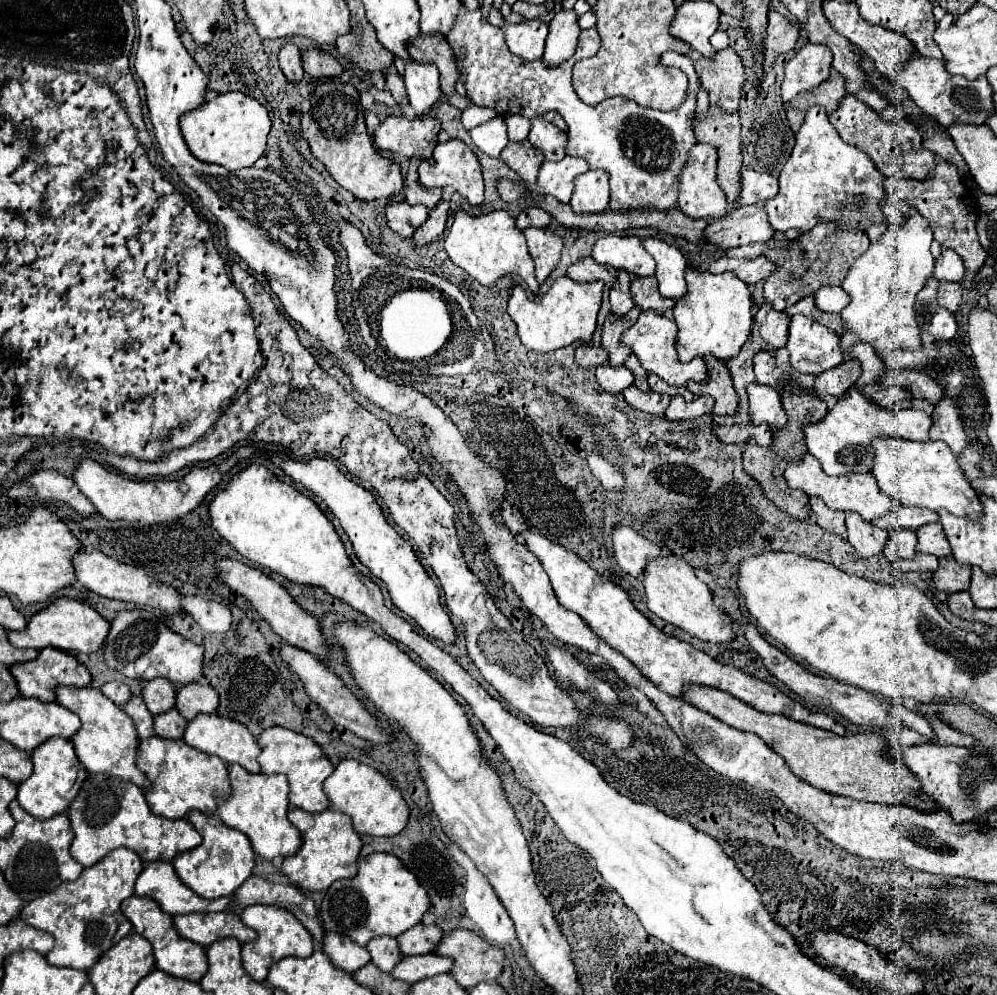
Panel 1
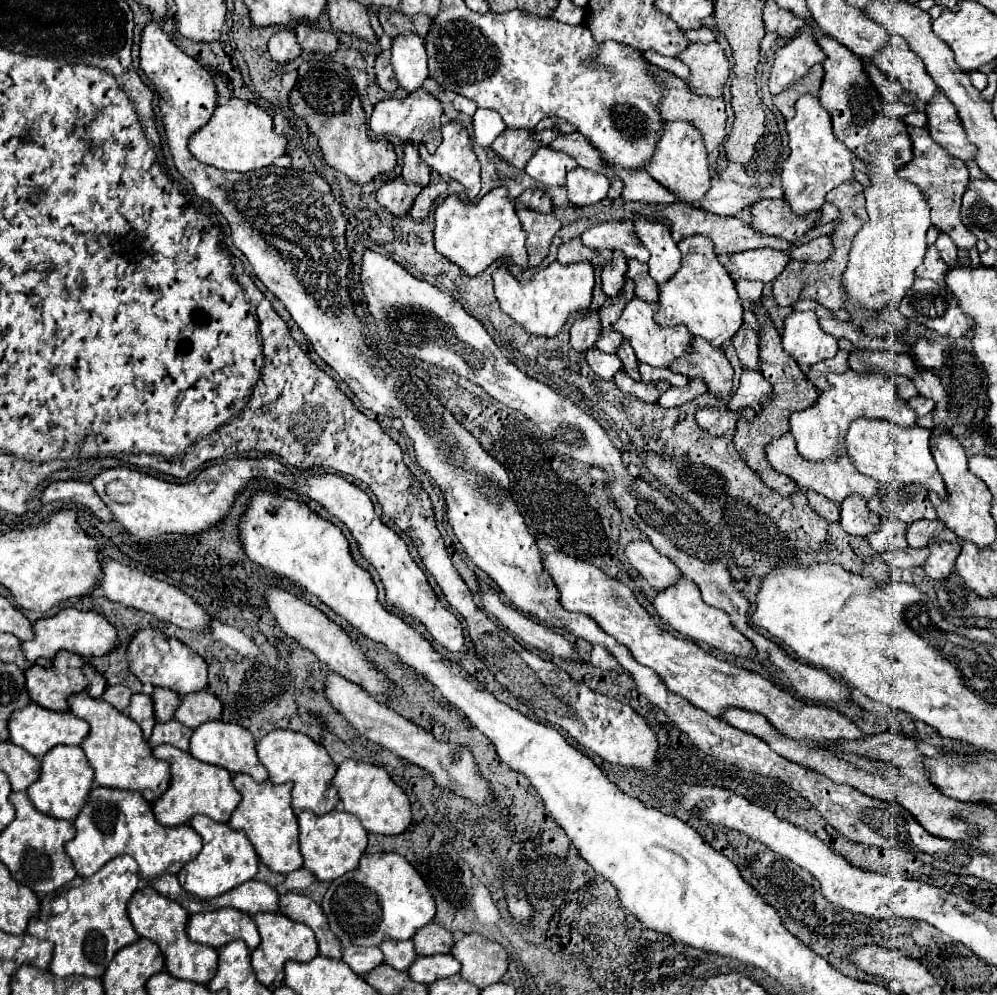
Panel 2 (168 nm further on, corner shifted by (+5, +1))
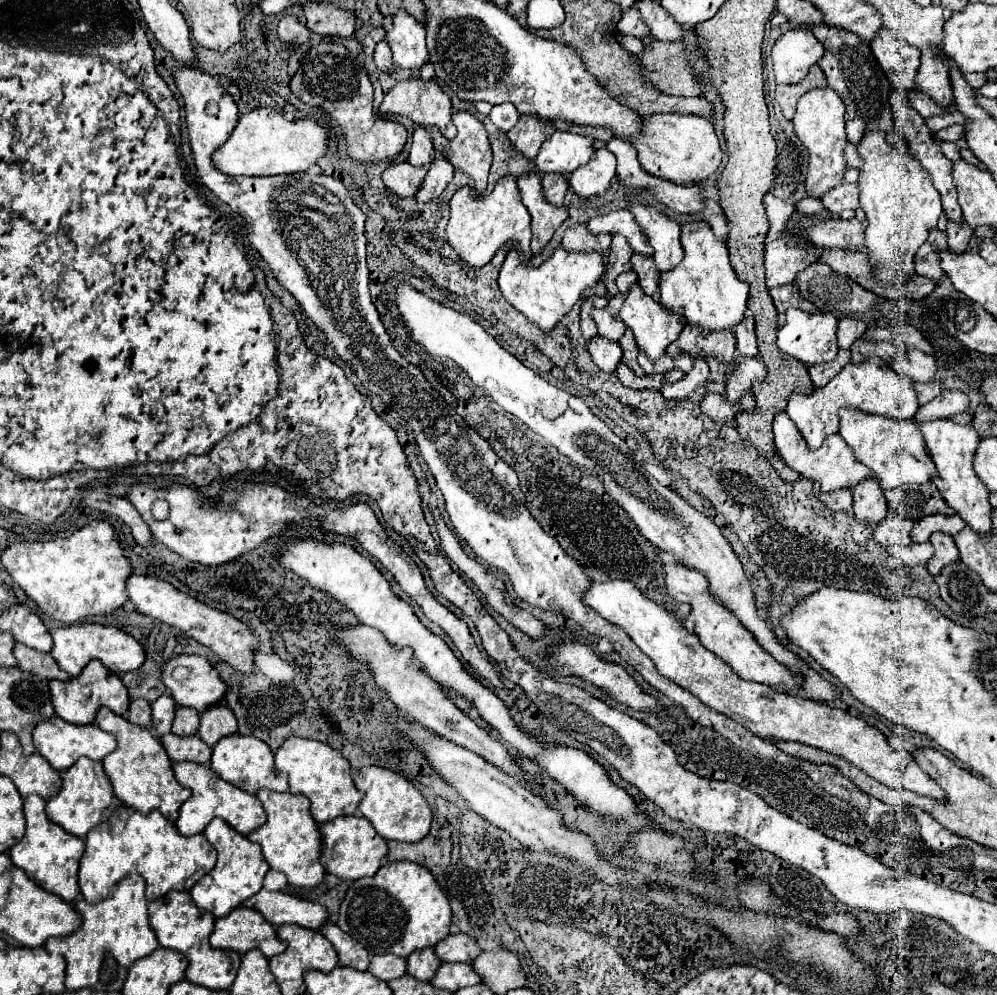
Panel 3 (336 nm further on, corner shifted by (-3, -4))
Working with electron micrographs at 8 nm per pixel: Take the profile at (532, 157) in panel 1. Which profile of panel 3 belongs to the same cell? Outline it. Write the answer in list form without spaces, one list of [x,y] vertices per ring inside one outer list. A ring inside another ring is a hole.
[[[518,119],[516,127],[508,131],[508,139],[516,151],[526,159],[536,159],[542,143],[554,133],[552,123],[536,123],[536,119]]]

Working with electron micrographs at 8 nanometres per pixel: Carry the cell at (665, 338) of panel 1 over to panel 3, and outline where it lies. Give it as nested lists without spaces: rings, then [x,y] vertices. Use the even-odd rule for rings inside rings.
[[[632,285],[630,293],[620,309],[620,319],[624,321],[624,325],[628,329],[632,329],[640,351],[646,353],[650,361],[658,361],[666,353],[666,347],[670,343],[674,343],[684,329],[684,323],[680,323],[680,319],[676,319],[676,315],[668,315],[668,311],[664,311],[664,307],[660,307],[660,303],[654,301],[654,297],[648,297],[640,289],[640,285]]]

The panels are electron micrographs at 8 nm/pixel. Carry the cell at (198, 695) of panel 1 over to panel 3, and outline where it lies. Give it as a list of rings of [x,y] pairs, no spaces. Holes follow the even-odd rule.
[[[212,705],[200,713],[198,735],[210,747],[216,743],[216,739],[220,739],[224,735],[232,735],[232,733],[238,733],[238,727],[236,727],[236,717],[234,717],[230,707]]]

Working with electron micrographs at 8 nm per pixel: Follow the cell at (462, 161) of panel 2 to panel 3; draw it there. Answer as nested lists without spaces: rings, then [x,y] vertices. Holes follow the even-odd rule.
[[[454,113],[452,121],[458,129],[456,137],[452,141],[446,141],[438,131],[432,131],[434,147],[436,151],[446,155],[454,169],[468,173],[474,179],[478,195],[482,195],[486,189],[488,169],[492,165],[492,151],[486,137],[486,129],[470,113]]]

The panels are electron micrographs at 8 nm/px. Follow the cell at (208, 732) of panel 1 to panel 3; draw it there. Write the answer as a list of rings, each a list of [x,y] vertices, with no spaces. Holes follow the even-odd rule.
[[[226,735],[212,747],[210,767],[228,783],[234,783],[246,793],[256,793],[258,789],[266,787],[272,791],[288,791],[288,779],[280,777],[274,769],[274,753],[270,747],[260,741],[258,737],[244,737],[244,735]]]

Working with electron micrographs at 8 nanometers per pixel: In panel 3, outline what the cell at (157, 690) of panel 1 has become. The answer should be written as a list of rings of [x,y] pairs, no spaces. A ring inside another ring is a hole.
[[[178,707],[174,721],[172,721],[172,733],[176,735],[194,735],[196,727],[200,725],[200,715],[192,707]]]

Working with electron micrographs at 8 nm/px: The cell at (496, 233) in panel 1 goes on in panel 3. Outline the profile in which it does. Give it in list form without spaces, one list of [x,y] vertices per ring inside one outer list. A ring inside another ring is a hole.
[[[512,177],[500,179],[494,191],[482,199],[474,199],[470,191],[469,186],[464,186],[450,199],[450,221],[446,225],[446,241],[458,253],[458,257],[468,267],[484,267],[492,261],[492,257],[502,245],[512,243],[524,253],[526,259],[530,259],[530,215],[520,201],[516,181]]]

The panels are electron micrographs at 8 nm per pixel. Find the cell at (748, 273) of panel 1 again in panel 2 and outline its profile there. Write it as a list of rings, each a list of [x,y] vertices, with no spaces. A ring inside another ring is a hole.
[[[756,248],[748,252],[740,252],[732,256],[732,264],[736,266],[736,278],[772,282],[790,262],[788,252],[772,250],[772,248]]]

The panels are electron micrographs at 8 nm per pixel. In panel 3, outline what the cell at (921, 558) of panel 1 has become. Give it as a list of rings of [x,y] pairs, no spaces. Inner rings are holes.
[[[912,543],[910,547],[894,545],[888,549],[888,553],[892,557],[896,557],[898,561],[902,561],[904,565],[914,567],[914,565],[924,565],[934,555],[934,547],[932,547],[932,543],[922,543],[922,545]]]

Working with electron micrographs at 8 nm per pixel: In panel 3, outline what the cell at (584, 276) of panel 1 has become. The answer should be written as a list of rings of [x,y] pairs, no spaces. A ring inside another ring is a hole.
[[[586,225],[570,227],[562,239],[562,247],[568,253],[588,253],[588,251],[606,253],[610,251],[610,243],[612,243],[610,235],[592,235],[590,231],[586,231]]]

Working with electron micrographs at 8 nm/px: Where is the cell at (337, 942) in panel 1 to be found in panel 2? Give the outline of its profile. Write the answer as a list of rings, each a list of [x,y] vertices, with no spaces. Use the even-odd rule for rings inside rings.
[[[350,946],[344,948],[344,962],[360,976],[366,976],[370,970],[380,966],[384,962],[384,954],[380,948],[362,948],[362,946]]]

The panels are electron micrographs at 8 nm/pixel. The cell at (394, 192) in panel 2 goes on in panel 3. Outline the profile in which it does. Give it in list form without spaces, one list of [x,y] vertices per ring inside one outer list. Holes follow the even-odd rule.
[[[392,163],[384,175],[384,185],[398,197],[414,197],[426,177],[428,167],[412,167],[410,163]]]

